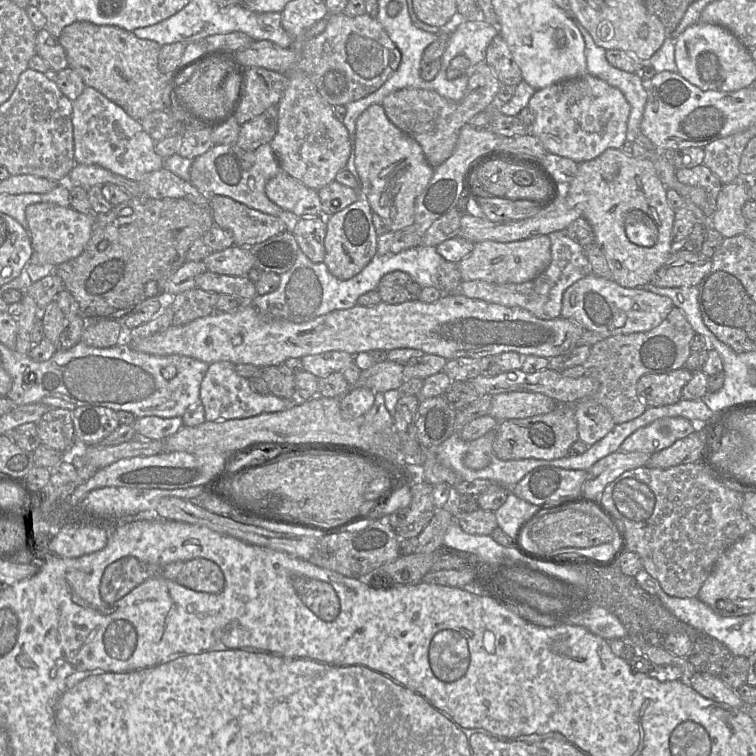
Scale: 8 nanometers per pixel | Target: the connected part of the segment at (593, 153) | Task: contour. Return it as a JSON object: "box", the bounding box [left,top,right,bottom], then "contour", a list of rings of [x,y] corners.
{"box":[528,73,629,163],"contour":[[[589,73],[536,90],[528,106],[535,114],[530,133],[540,140],[547,153],[581,163],[595,159],[609,148],[621,149],[627,140],[629,103],[619,89]]]}

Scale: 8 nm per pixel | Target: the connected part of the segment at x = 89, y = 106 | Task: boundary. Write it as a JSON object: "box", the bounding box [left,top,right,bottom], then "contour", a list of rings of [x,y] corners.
{"box":[72,86,164,181],"contour":[[[86,86],[72,103],[74,160],[76,164],[98,165],[133,181],[163,167],[164,159],[155,151],[155,140],[144,131],[140,121],[130,117],[120,106],[98,90]]]}

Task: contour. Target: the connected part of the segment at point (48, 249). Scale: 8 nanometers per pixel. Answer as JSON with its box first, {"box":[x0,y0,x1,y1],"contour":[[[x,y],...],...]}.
{"box":[26,203,94,265],"contour":[[[34,203],[26,207],[26,220],[33,255],[30,262],[58,265],[79,256],[88,243],[94,224],[94,214],[83,214],[73,208],[53,203]]]}

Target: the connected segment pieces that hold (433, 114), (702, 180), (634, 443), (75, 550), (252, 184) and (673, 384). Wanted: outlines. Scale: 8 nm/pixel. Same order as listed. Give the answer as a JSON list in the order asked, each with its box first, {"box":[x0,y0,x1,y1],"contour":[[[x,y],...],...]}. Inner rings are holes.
[{"box":[382,62,500,168],"contour":[[[485,62],[474,65],[469,71],[468,85],[463,99],[450,101],[428,89],[404,88],[392,92],[382,102],[387,117],[401,131],[411,136],[423,149],[434,168],[445,162],[453,153],[460,130],[472,118],[486,110],[496,98],[500,81]]]},{"box":[676,164,722,219],"contour":[[[700,164],[693,168],[676,169],[677,179],[686,185],[700,187],[707,194],[707,204],[704,207],[704,215],[711,219],[715,209],[718,194],[722,183],[706,166]]]},{"box":[618,417,694,455],"contour":[[[664,417],[641,427],[628,436],[618,451],[653,455],[694,432],[693,423],[682,417]]]},{"box":[50,527,109,558],"contour":[[[61,527],[52,537],[50,550],[56,556],[78,558],[105,548],[109,535],[97,527]]]},{"box":[189,143,284,217],"contour":[[[235,143],[214,145],[193,159],[189,182],[208,196],[228,196],[250,208],[279,217],[284,210],[267,197],[265,186],[281,171],[270,143],[263,144],[254,151],[245,151]]]},{"box":[637,368,691,407],"contour":[[[680,368],[662,374],[646,374],[639,378],[637,395],[646,407],[675,404],[682,399],[682,389],[691,380],[691,372]]]}]

